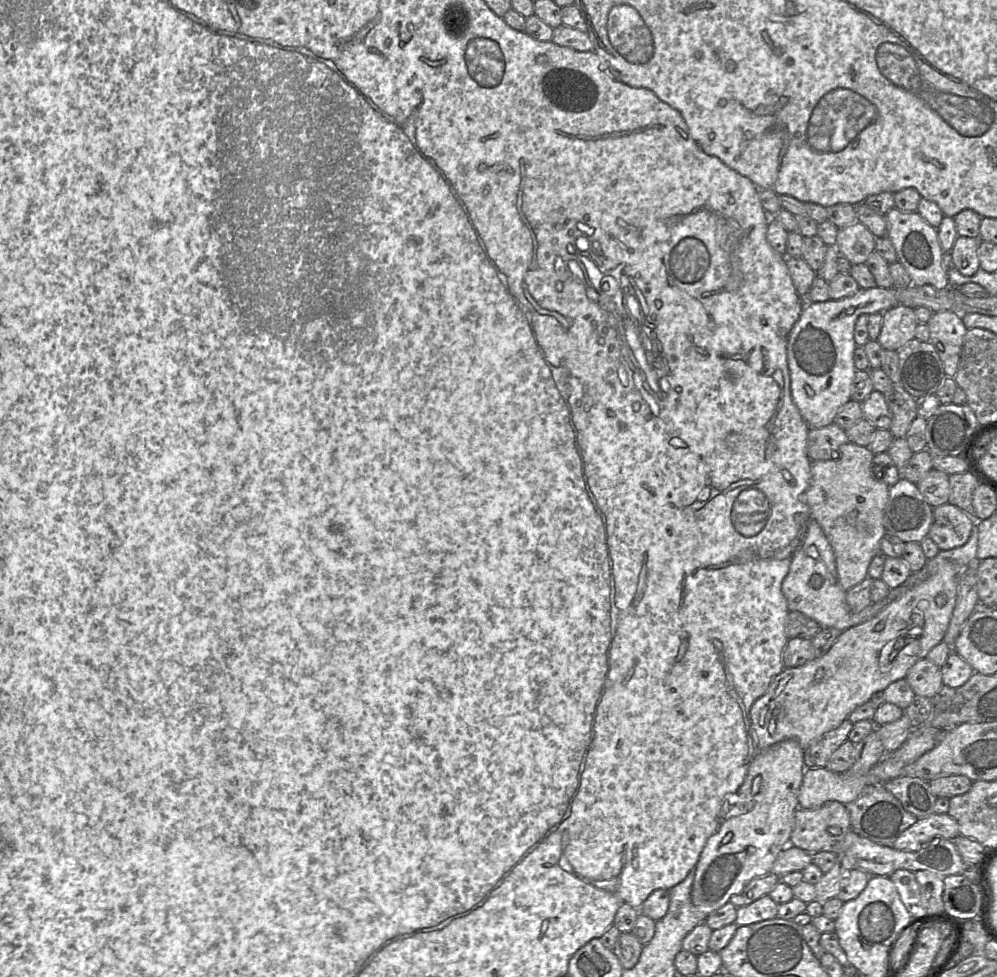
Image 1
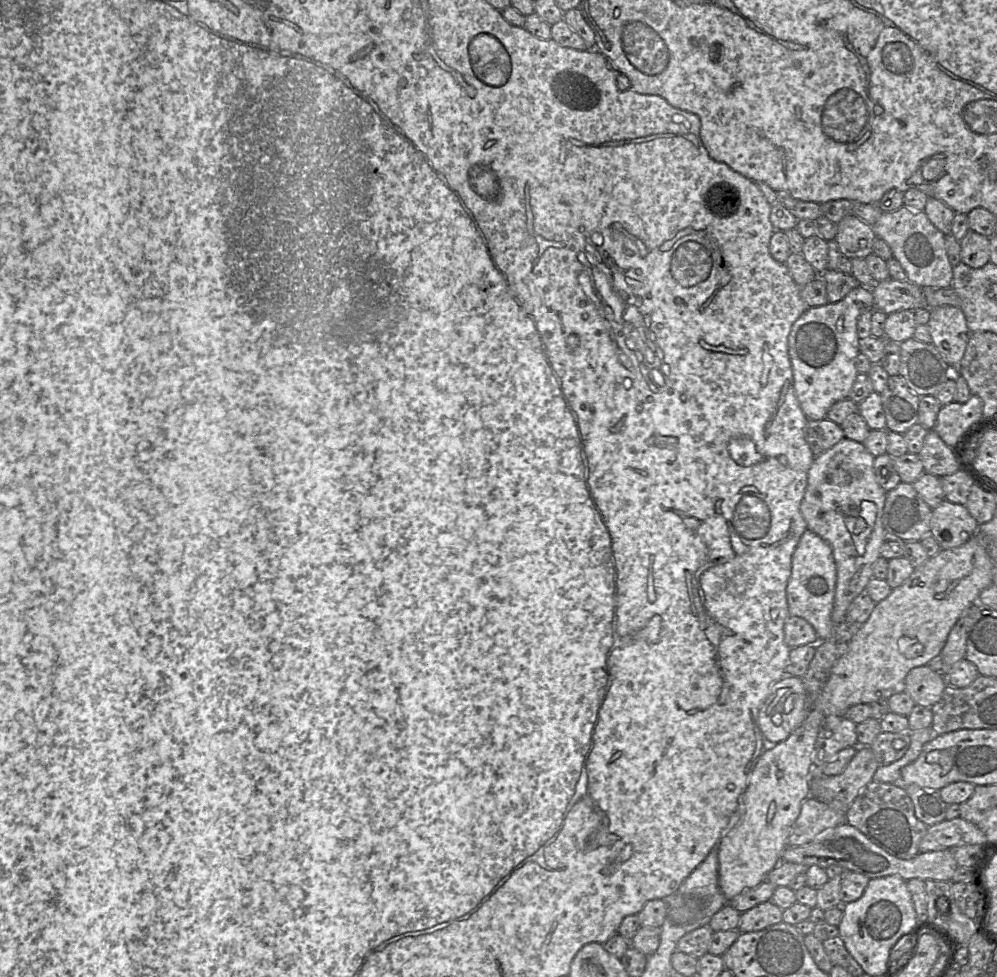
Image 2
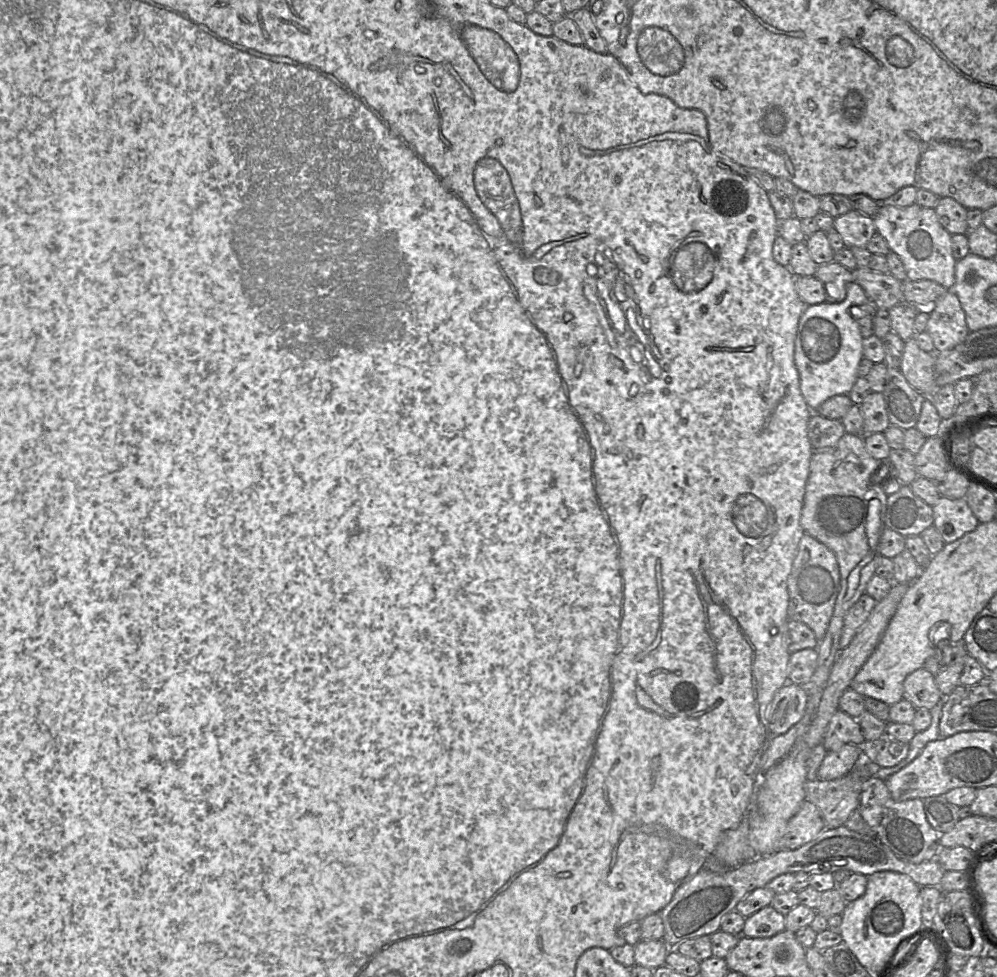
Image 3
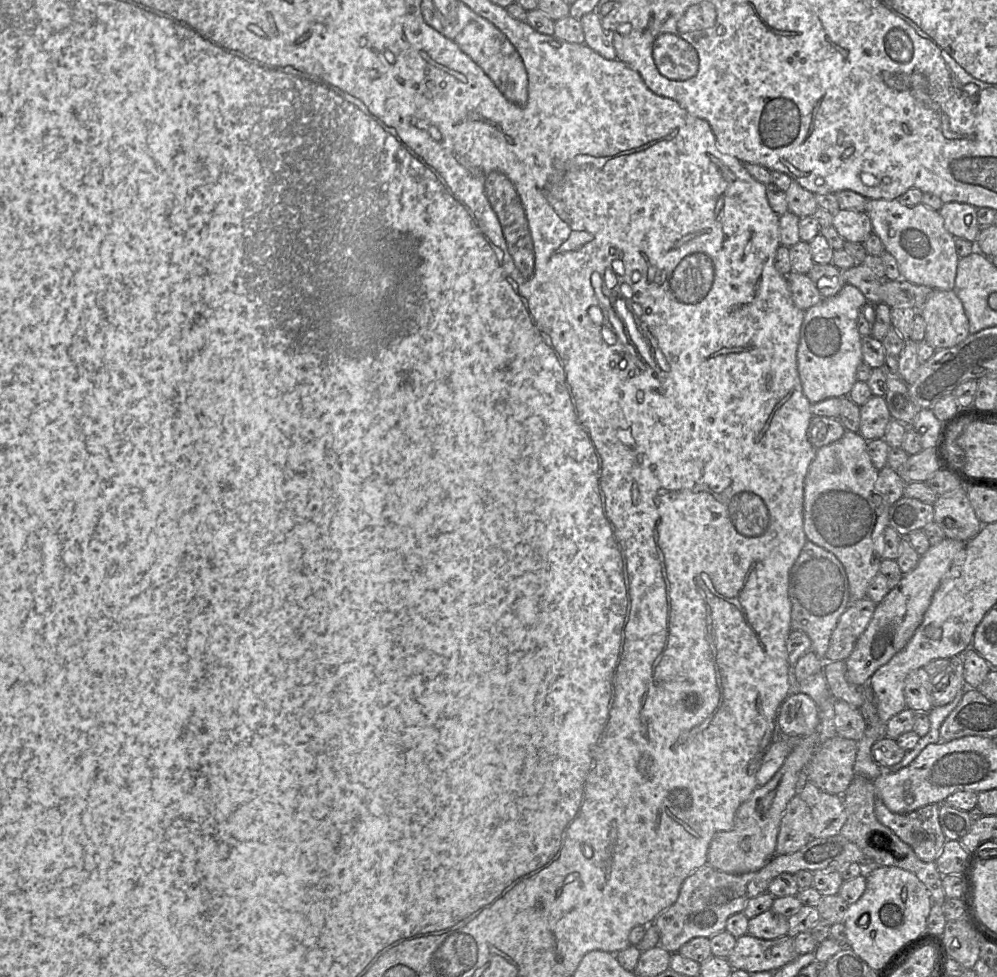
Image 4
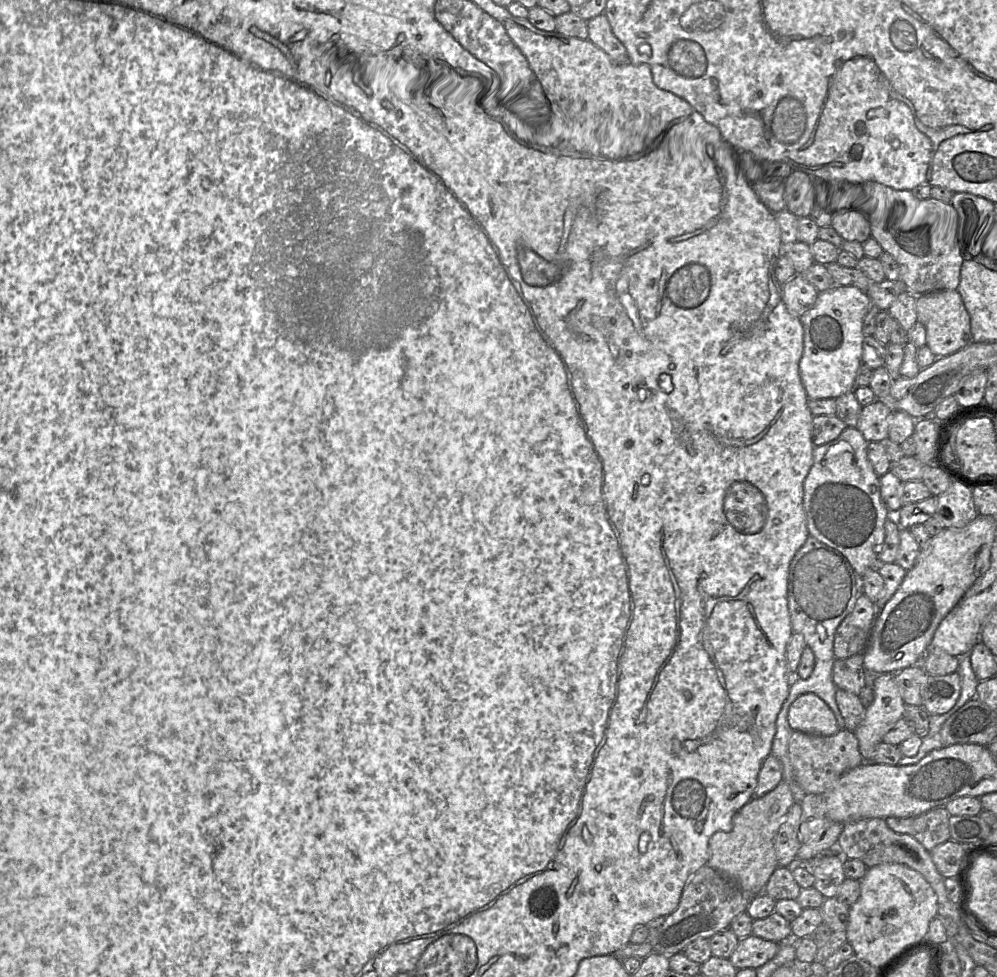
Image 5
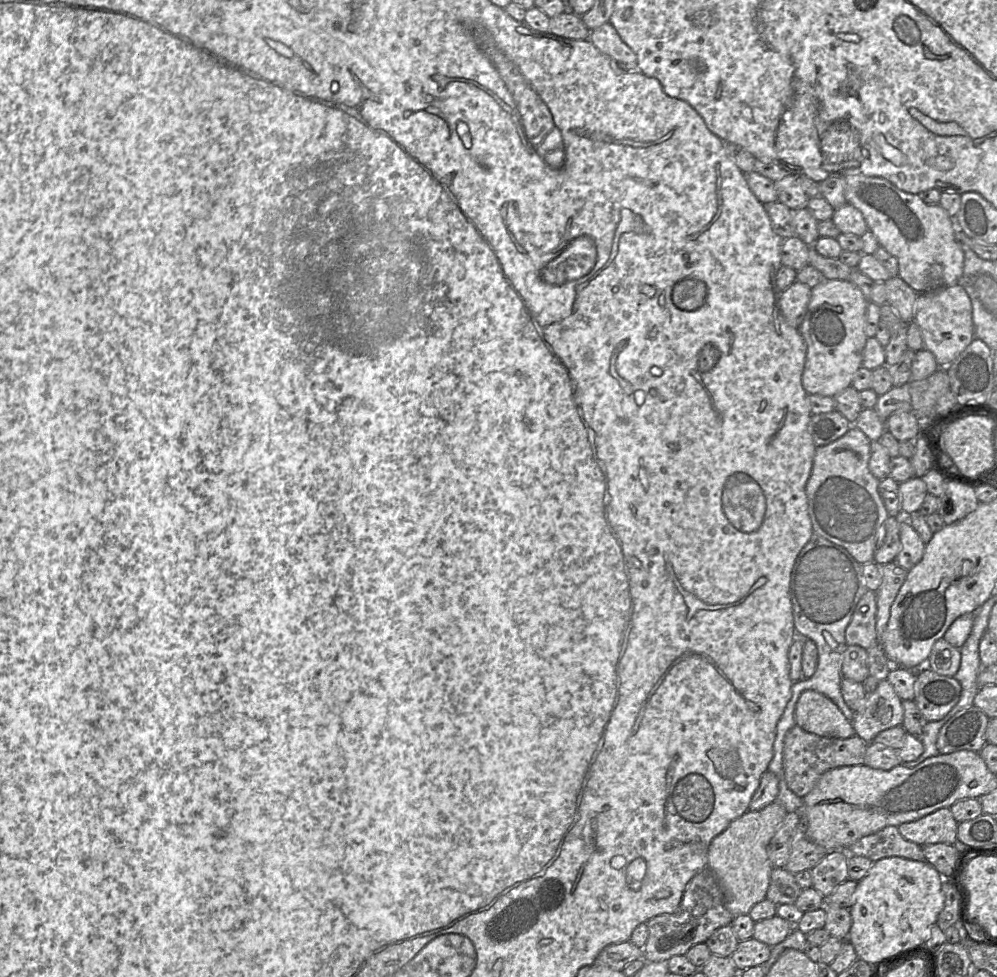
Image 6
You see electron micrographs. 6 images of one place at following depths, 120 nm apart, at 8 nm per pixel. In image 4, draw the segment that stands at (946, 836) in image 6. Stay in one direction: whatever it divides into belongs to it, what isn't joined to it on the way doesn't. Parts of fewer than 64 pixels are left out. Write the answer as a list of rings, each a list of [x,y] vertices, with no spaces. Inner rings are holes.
[[[877,798],[874,812],[878,821],[908,844],[919,859],[935,862],[947,841],[939,823],[939,805],[928,804],[910,813],[897,814]]]

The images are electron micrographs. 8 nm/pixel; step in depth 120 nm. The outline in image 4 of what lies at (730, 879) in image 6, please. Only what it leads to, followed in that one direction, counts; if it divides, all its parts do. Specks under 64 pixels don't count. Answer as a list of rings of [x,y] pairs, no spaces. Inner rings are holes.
[[[818,731],[815,735],[809,735],[795,740],[791,752],[775,775],[766,784],[756,787],[751,796],[739,806],[735,814],[732,830],[717,832],[713,836],[707,854],[708,865],[728,874],[745,874],[759,871],[776,855],[777,836],[782,816],[790,800],[797,795],[799,774],[802,770],[805,770],[807,763],[819,743]]]

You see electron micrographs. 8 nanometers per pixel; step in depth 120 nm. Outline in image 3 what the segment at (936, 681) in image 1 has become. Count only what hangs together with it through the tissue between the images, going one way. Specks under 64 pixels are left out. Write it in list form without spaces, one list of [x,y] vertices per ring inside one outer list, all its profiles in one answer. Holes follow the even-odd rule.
[[[919,668],[904,680],[903,698],[916,709],[930,710],[944,697],[937,687],[935,676],[926,669]]]

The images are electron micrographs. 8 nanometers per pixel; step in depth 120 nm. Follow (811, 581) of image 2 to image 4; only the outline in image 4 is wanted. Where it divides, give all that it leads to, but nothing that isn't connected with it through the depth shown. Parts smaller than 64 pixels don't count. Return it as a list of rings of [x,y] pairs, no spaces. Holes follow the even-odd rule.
[[[807,540],[790,570],[788,594],[791,601],[791,630],[805,632],[811,640],[811,649],[824,661],[830,637],[840,616],[850,605],[849,583],[843,564],[830,551]]]

